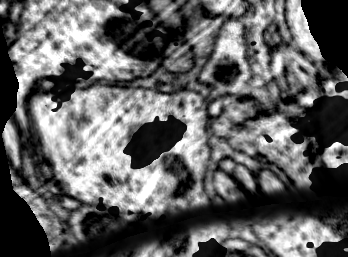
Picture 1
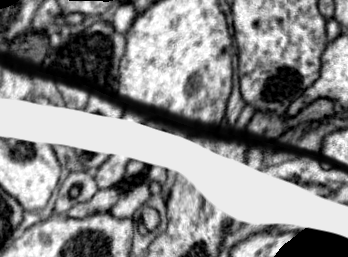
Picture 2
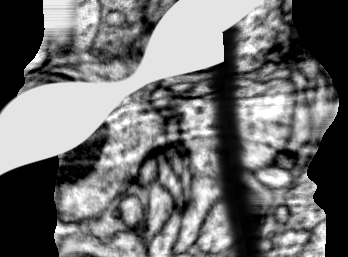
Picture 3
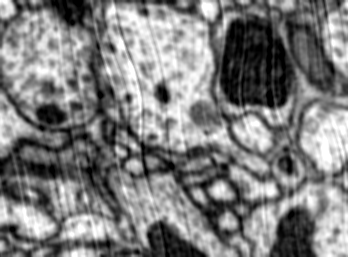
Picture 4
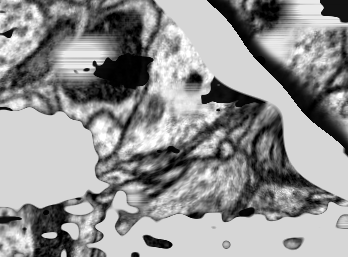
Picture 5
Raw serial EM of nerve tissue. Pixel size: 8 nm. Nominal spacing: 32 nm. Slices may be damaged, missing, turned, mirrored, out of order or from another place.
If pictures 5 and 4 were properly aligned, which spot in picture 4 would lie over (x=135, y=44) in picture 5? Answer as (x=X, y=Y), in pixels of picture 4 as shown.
(x=229, y=57)

